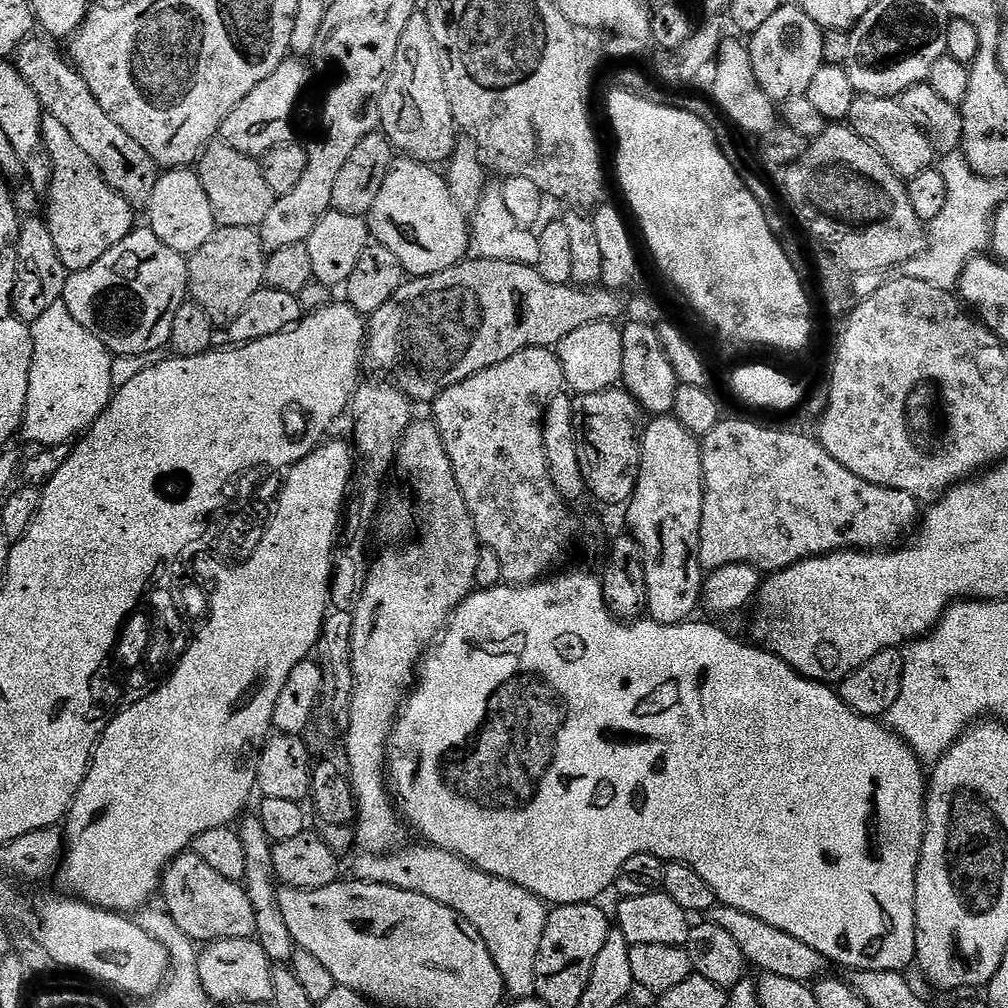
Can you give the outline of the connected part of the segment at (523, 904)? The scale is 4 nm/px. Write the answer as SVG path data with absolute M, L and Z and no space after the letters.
M431 846L423 847L394 853L357 853L358 856L351 857L351 879L420 893L454 910L483 938L502 974L505 989L511 995L513 992L516 998L531 997L535 991L533 966L536 964L547 920L545 903L524 887L483 872L456 853Z

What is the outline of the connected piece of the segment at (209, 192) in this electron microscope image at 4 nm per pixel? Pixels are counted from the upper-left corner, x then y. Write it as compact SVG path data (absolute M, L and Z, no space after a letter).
M213 142L201 152L194 171L202 182L202 190L206 190L206 198L210 198L210 210L219 227L246 226L247 228L259 229L260 224L266 222L266 214L270 214L270 206L274 206L277 196L270 190L266 178L262 178L260 165L253 157L238 154L226 143Z

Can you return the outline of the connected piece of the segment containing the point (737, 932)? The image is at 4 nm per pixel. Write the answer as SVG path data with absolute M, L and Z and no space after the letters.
M717 904L708 913L705 913L704 918L707 923L726 930L738 942L745 961L760 968L761 973L778 974L779 977L790 978L791 981L802 981L807 984L823 975L822 970L826 967L824 956L818 954L806 943L799 942L798 938L794 938L793 935L786 934L785 931L780 931L777 927L770 926L769 923L746 914L745 911L734 910L733 907Z

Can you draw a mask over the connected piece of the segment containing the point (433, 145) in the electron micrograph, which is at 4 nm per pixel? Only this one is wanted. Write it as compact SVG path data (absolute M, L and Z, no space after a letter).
M418 10L410 22L406 22L406 30L402 30L392 73L388 75L384 93L380 96L380 128L388 143L407 159L419 160L429 166L443 165L457 147L458 129L446 98L440 57L430 22L423 11Z

